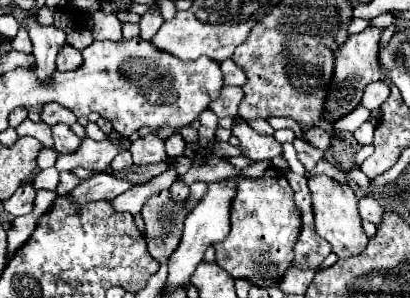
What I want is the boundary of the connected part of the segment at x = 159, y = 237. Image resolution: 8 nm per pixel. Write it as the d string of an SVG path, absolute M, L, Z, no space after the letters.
M163 189L147 199L141 217L145 221L145 241L151 257L159 263L167 263L181 241L183 221L187 217L185 203L173 201L171 191Z

